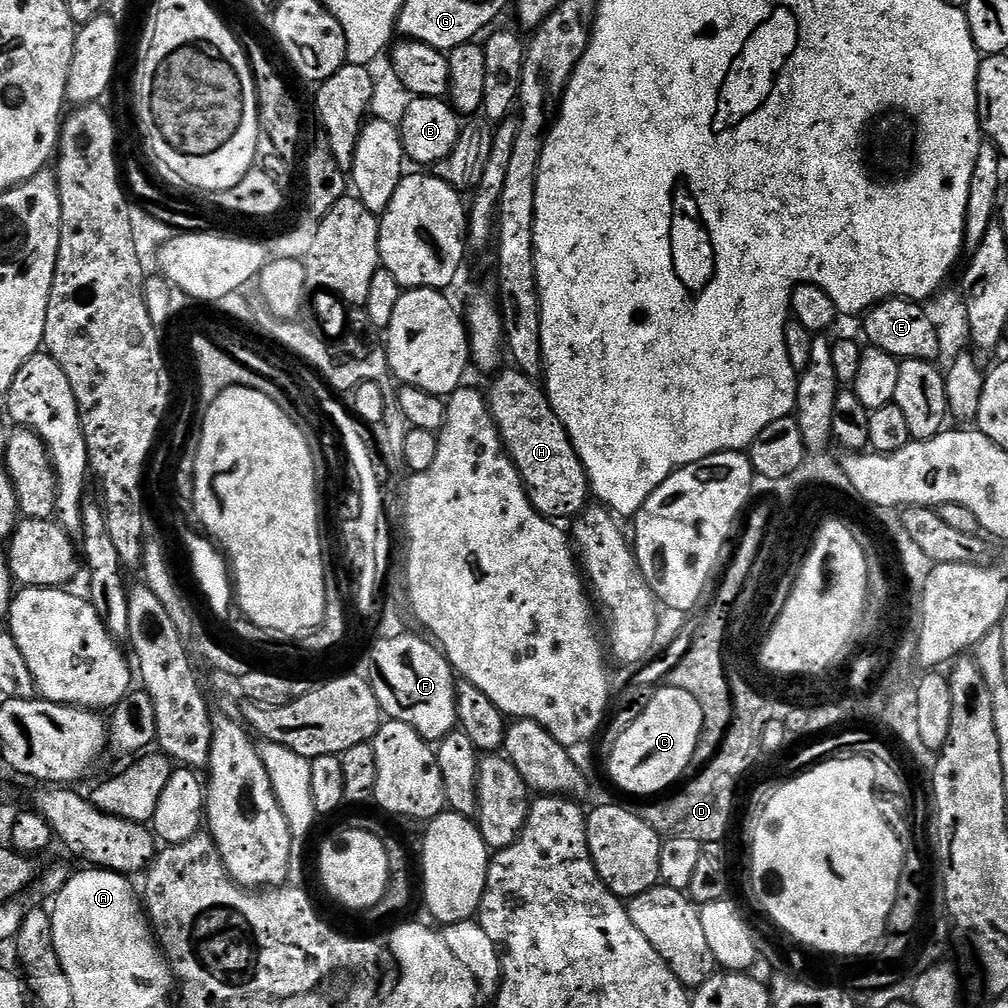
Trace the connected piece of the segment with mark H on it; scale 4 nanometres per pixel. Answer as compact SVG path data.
M519 370L511 371L501 371L495 377L497 380L493 382L492 389L486 392L496 426L504 437L505 449L524 479L524 487L528 489L536 511L556 522L571 521L589 507L588 472L558 414L552 409L547 391L541 385L539 388L533 377Z

